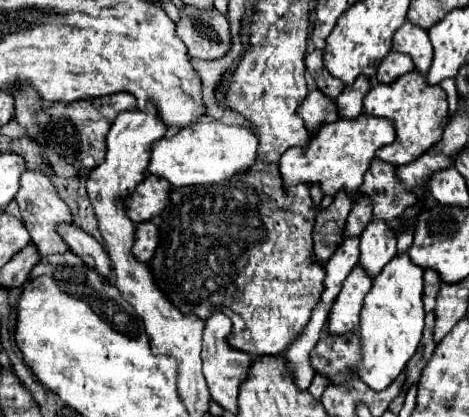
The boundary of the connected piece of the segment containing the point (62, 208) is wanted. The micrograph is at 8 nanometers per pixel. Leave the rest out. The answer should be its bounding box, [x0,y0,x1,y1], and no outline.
[16,171,72,255]

